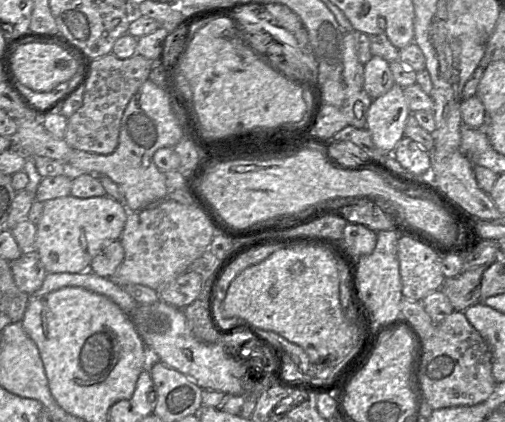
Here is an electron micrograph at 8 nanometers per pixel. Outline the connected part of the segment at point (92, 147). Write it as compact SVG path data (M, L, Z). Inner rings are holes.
M113 53L92 60L90 75L84 86L82 106L67 120L64 140L74 150L102 155L117 147L123 113L132 96L149 79L152 60L139 54L119 59Z

